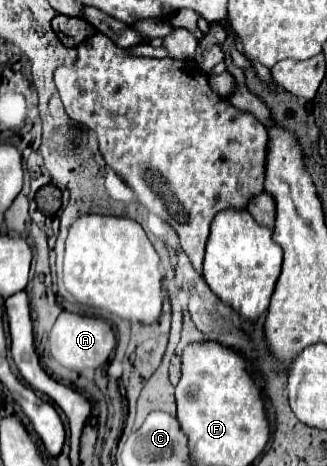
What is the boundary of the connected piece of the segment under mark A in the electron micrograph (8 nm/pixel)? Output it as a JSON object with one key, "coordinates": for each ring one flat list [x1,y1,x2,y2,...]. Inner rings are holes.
{"coordinates":[[61,312,55,326,51,328,49,344,51,344,51,356,59,364,63,364,65,368,71,368,71,370,89,370,91,368,91,370,95,370,107,362,117,340,115,340,115,332,111,330,111,326,105,320,87,318,87,316,79,316,73,312]]}

